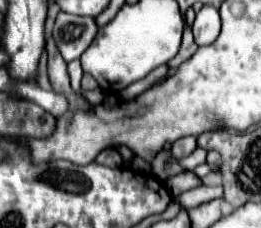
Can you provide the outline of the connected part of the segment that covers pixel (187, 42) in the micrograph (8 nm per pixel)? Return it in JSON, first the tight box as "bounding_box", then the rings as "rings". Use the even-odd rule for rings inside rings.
{"bounding_box":[168,16,198,68],"rings":[[[184,16],[184,32],[182,37],[181,46],[178,54],[168,63],[169,68],[178,68],[183,62],[188,60],[198,49],[197,44],[194,41],[193,34]]]}

